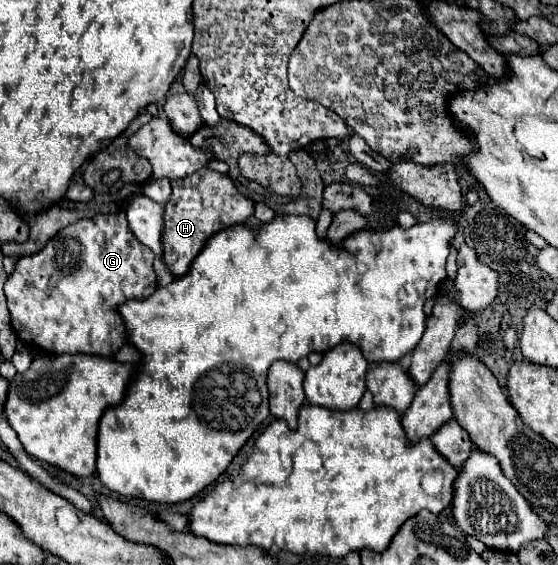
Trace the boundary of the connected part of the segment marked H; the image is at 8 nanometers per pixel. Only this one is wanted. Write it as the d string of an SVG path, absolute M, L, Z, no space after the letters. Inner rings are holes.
M200 169L196 171L196 175L188 175L188 179L176 179L176 183L172 183L170 201L164 205L164 263L174 273L174 277L186 275L194 257L200 253L204 243L222 229L222 223L226 229L244 223L252 215L254 203L238 193L228 175L210 169Z

